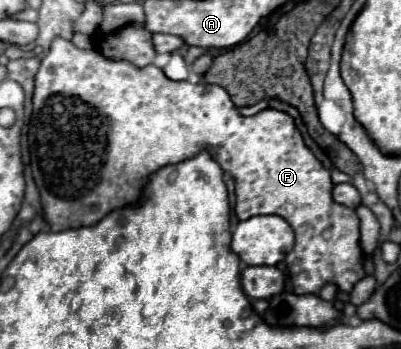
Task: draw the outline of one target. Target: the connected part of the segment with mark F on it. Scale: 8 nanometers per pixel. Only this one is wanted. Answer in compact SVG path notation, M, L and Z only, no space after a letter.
M56 37L50 45L48 55L42 59L40 63L40 71L38 71L38 83L34 87L34 113L32 113L32 121L30 121L30 131L28 131L28 141L30 141L30 155L32 155L32 175L34 181L40 189L40 197L42 197L42 207L44 207L44 217L50 223L50 227L54 231L64 231L64 229L74 229L80 225L96 225L100 219L104 219L110 211L114 209L122 209L128 205L134 205L140 201L140 197L144 195L142 191L146 189L150 175L156 173L158 169L166 167L166 165L174 165L174 163L182 163L186 159L196 157L202 151L208 151L210 157L222 167L222 171L228 171L236 183L236 217L240 221L250 219L254 215L278 215L284 221L290 223L290 227L294 229L296 235L296 243L294 249L286 255L286 267L290 271L290 279L292 279L292 287L296 295L316 295L324 285L334 283L340 291L350 293L352 287L356 285L356 281L366 277L364 271L364 251L360 247L360 219L356 215L354 209L342 207L338 203L334 203L332 199L332 181L330 181L330 171L322 167L322 163L312 155L312 151L304 145L302 135L298 133L298 129L294 127L294 121L290 115L276 111L276 109L264 109L252 117L242 117L230 95L226 93L226 89L222 89L220 85L208 85L208 83L198 83L192 85L188 81L172 81L168 79L162 69L158 69L156 65L146 65L146 67L136 67L128 61L108 61L102 53L90 49L78 49L76 45L72 45L72 41L66 41L62 37Z

